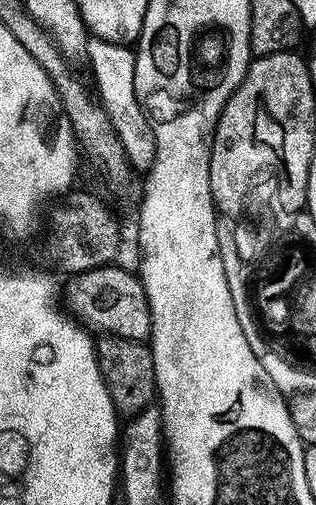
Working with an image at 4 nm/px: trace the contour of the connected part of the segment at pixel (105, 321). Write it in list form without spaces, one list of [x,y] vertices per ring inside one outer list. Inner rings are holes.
[[[119,265],[97,267],[73,276],[70,284],[64,287],[64,303],[69,314],[83,327],[103,336],[115,335],[129,339],[150,338],[150,306],[141,278]]]

